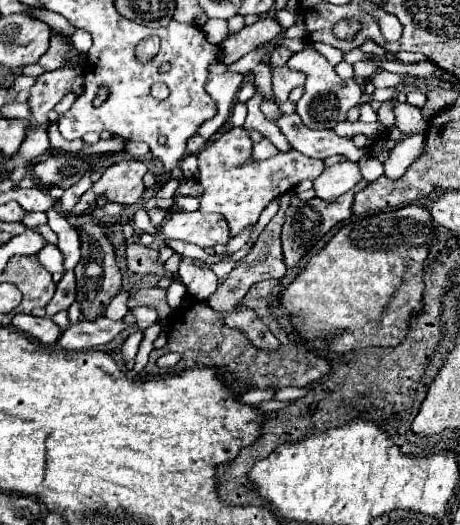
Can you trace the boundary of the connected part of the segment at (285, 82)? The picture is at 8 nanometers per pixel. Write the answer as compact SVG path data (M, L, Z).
M286 66L282 68L274 68L272 70L272 90L274 90L274 98L276 102L286 102L290 90L294 86L302 86L306 80L306 74L304 72L294 72L294 70L288 70Z

